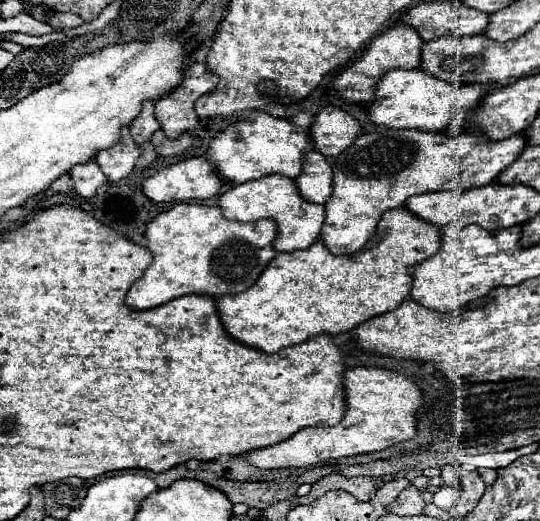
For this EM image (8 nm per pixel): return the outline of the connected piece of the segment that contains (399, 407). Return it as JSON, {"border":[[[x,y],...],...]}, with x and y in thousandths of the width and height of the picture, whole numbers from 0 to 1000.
{"border":[[[656,704],[641,712],[641,774],[644,789],[637,804],[619,816],[619,820],[570,820],[556,823],[541,839],[533,839],[522,850],[511,850],[504,858],[489,858],[478,866],[459,869],[459,881],[470,896],[478,900],[522,900],[522,896],[581,896],[596,889],[611,889],[619,881],[633,877],[652,877],[667,869],[693,869],[693,866],[711,866],[733,850],[767,843],[774,835],[770,823],[770,793],[781,777],[781,747],[752,720],[722,708],[704,708],[704,704]]]}

